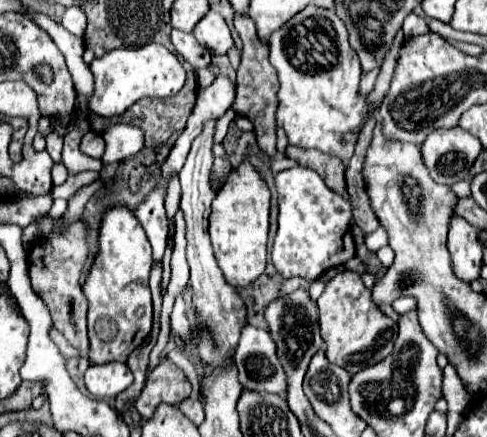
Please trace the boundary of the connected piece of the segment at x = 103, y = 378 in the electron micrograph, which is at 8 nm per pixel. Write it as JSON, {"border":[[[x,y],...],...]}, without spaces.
{"border":[[[126,363],[90,365],[86,375],[86,389],[96,399],[114,399],[132,385],[132,371]]]}

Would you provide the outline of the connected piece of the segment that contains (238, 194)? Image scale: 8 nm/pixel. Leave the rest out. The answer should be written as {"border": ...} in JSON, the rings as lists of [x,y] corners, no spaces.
{"border":[[[242,163],[236,171],[228,175],[226,183],[220,187],[216,199],[212,201],[210,239],[216,261],[232,287],[246,287],[264,273],[268,253],[268,207],[270,191],[264,179],[248,163]]]}

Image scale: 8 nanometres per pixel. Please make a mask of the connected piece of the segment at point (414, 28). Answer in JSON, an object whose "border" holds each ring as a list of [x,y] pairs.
{"border":[[[410,13],[410,15],[406,17],[406,21],[404,21],[402,31],[404,31],[404,39],[412,39],[414,35],[428,33],[428,25],[426,25],[426,21],[424,21],[420,15]]]}

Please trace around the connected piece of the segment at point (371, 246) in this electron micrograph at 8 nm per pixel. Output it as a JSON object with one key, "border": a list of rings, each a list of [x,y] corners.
{"border":[[[378,227],[374,233],[370,233],[366,239],[364,239],[368,251],[378,251],[380,247],[384,247],[388,243],[388,237],[386,237],[386,231],[384,227]]]}

